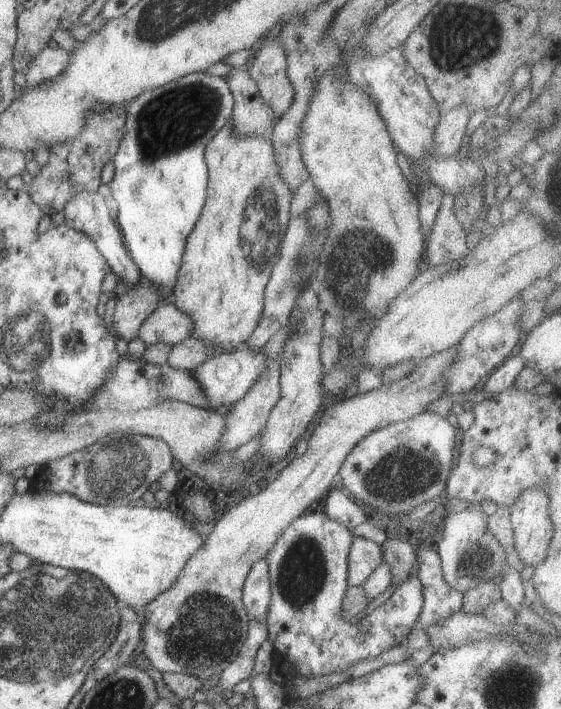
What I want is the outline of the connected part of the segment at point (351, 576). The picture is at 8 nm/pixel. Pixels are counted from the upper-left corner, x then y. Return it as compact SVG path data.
M353 536L348 558L348 586L361 587L382 561L381 545Z

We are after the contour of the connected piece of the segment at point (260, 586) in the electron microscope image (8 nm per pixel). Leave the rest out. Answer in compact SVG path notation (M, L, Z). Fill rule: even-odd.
M266 557L256 562L246 577L243 586L242 602L244 603L249 620L266 624L268 606L272 600L271 582Z

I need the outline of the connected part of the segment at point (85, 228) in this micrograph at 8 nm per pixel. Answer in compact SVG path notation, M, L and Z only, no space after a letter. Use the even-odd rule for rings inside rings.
M82 191L66 203L63 211L65 223L72 230L78 230L78 232L88 234L92 238L92 242L97 246L100 254L103 254L106 262L110 264L112 272L117 274L118 278L124 280L127 288L136 288L140 284L142 273L138 265L132 260L116 221L114 222L114 219L110 216L106 198L97 192Z

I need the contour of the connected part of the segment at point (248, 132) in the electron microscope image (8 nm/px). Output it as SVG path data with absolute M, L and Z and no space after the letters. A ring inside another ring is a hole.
M234 67L225 77L234 98L231 125L234 134L238 136L268 135L278 114L264 104L264 99L258 92L258 87L250 78L247 67Z

